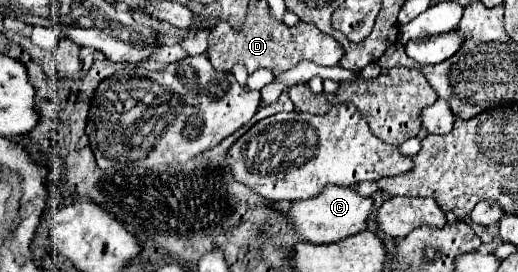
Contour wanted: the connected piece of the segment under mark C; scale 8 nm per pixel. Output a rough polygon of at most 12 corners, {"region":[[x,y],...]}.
{"region":[[330,185],[286,219],[310,243],[368,227],[374,199]]}

